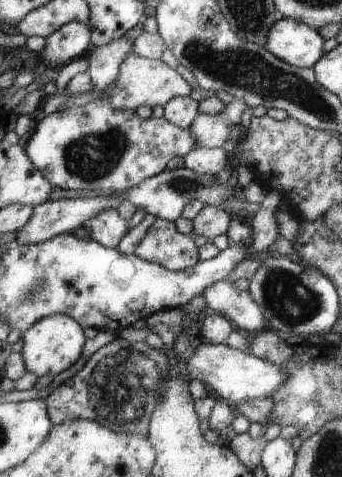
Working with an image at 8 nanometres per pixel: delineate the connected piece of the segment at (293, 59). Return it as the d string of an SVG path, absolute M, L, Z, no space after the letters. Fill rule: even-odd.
M278 19L269 30L264 48L295 68L312 68L326 54L318 29L292 19Z

